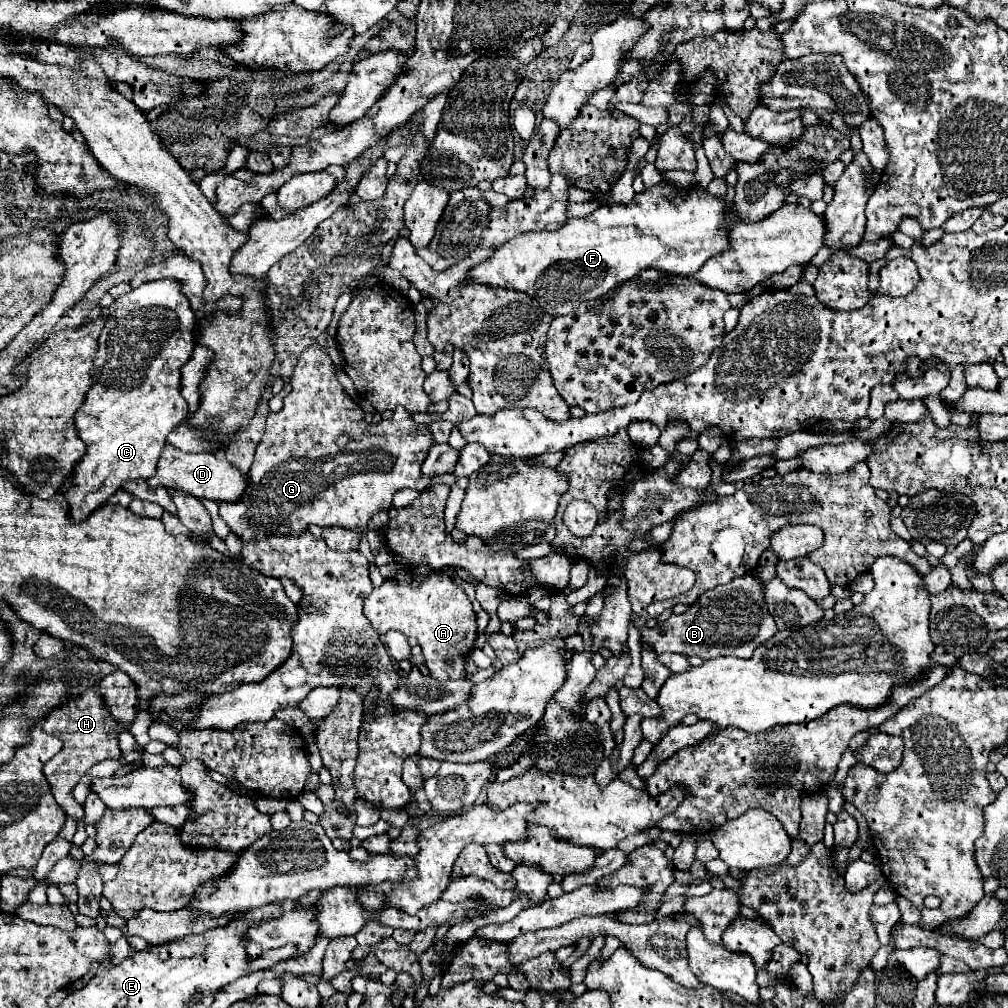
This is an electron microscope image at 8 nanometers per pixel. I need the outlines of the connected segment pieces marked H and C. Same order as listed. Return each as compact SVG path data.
M85 689L65 705L53 709L53 713L49 713L49 717L45 717L43 721L45 733L55 735L63 741L63 749L51 761L45 763L45 769L43 769L45 777L49 781L49 787L51 787L51 793L55 795L57 805L77 821L83 817L83 807L73 799L73 787L95 763L103 759L117 759L121 755L113 723L115 723L113 717L109 717L103 705L103 697L93 689Z
M177 279L147 281L137 289L131 289L115 303L103 309L107 317L105 329L99 339L99 353L93 367L93 387L89 389L85 403L77 411L77 433L85 441L87 451L73 469L73 487L65 493L71 515L75 521L83 521L101 507L125 481L149 479L155 469L167 435L181 425L189 415L189 403L181 397L181 367L189 361L195 349L197 319L189 305L189 299L181 291Z

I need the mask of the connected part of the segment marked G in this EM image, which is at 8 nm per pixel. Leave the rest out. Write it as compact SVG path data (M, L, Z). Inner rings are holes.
M313 343L305 349L291 375L293 391L283 399L283 409L279 413L269 413L265 423L265 433L257 443L255 461L249 469L249 489L245 497L233 503L219 503L219 515L229 525L243 543L261 541L269 535L297 535L305 533L311 523L327 529L331 525L341 525L343 529L353 529L363 533L367 521L383 509L391 507L393 495L399 489L427 489L431 479L421 475L421 463L427 457L429 447L435 443L431 431L415 423L409 411L397 407L393 417L371 425L363 419L361 407L343 393L341 383L333 371L333 363L327 353Z

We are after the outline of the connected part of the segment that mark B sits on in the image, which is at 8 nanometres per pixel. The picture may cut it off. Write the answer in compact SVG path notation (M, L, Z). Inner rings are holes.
M743 575L727 585L717 585L705 591L683 615L671 615L663 625L653 629L641 629L641 641L651 643L657 653L681 653L699 655L701 659L713 659L721 655L751 657L753 649L763 645L777 633L777 625L765 609L763 585L753 575Z

